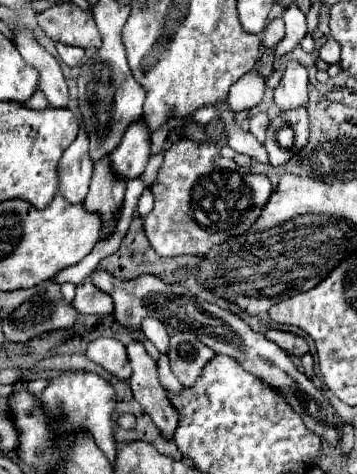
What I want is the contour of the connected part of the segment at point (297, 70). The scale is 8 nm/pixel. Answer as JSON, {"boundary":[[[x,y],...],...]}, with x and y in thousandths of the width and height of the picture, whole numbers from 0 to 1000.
{"boundary":[[[810,129],[810,137],[787,162],[787,175],[770,188],[770,222],[787,234],[860,226],[866,222],[860,179],[866,179],[860,146],[832,129]]]}

